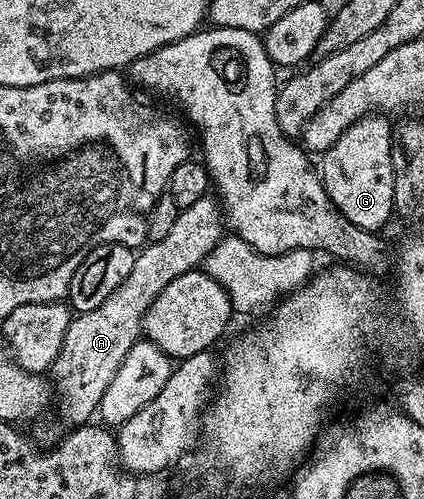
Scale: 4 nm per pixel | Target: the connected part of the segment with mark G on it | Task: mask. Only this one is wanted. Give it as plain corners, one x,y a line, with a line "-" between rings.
376,112
368,114
350,124
318,162
318,173
330,200
334,200
338,212
342,212
350,224
358,224
363,230
383,231
388,217
394,214
393,129
387,117

